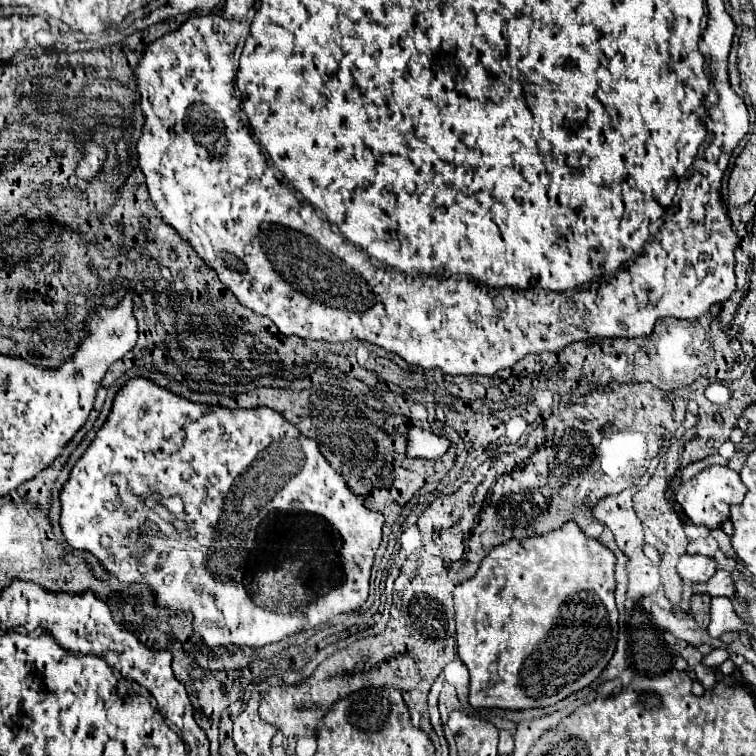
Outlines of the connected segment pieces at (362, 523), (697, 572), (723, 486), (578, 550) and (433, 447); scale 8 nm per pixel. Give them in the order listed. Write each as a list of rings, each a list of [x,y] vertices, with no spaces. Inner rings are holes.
[[[140,376],[128,380],[126,386],[118,392],[106,424],[98,430],[94,442],[88,446],[84,456],[72,468],[70,480],[64,484],[64,488],[60,492],[60,502],[62,502],[60,526],[66,536],[66,542],[72,548],[92,552],[104,564],[104,568],[126,586],[134,584],[134,582],[148,584],[156,592],[158,606],[170,608],[172,612],[190,610],[194,614],[194,630],[204,638],[204,644],[208,648],[228,646],[228,644],[236,644],[236,646],[248,644],[250,648],[260,648],[264,644],[278,642],[298,630],[314,628],[316,624],[320,624],[340,612],[350,612],[354,606],[362,606],[368,598],[370,568],[372,568],[378,544],[382,540],[382,524],[384,524],[380,512],[370,512],[364,508],[362,496],[352,496],[352,492],[346,488],[346,482],[342,480],[342,476],[338,476],[334,472],[334,468],[330,468],[326,458],[320,454],[316,442],[302,436],[294,428],[294,424],[284,420],[278,412],[274,412],[270,408],[252,408],[252,410],[230,412],[228,408],[220,408],[220,406],[194,404]],[[158,486],[174,486],[174,496],[180,496],[184,502],[184,520],[176,518],[176,516],[168,516],[168,520],[164,519],[164,508],[160,508],[156,502],[150,502],[150,498],[146,498],[148,496],[146,492],[150,488],[154,488],[158,494],[162,494]],[[150,508],[154,508],[158,514],[149,515]],[[148,520],[162,532],[162,536],[152,533]],[[170,520],[176,530],[174,536],[167,533],[165,526],[165,523]],[[244,564],[246,564],[246,588],[242,584]],[[190,568],[194,568],[194,576],[190,580],[184,580],[186,574],[190,572]]]
[[[682,554],[678,560],[678,574],[690,582],[706,582],[716,572],[716,562],[700,554]]]
[[[710,466],[708,470],[694,476],[690,482],[682,482],[676,490],[676,502],[682,506],[684,514],[694,524],[704,524],[706,528],[720,528],[720,524],[730,516],[730,506],[742,502],[746,486],[740,476],[728,466]]]
[[[566,522],[562,528],[524,540],[508,540],[506,544],[494,546],[490,554],[482,560],[478,572],[462,582],[454,590],[454,607],[456,622],[456,644],[458,656],[470,670],[470,706],[472,708],[504,708],[504,710],[524,710],[524,708],[542,708],[564,700],[568,694],[574,694],[596,680],[606,664],[610,662],[616,640],[618,640],[618,608],[614,602],[614,554],[594,538],[588,538],[576,522]]]
[[[412,428],[408,438],[408,454],[414,458],[438,458],[450,448],[450,442],[432,432]]]

